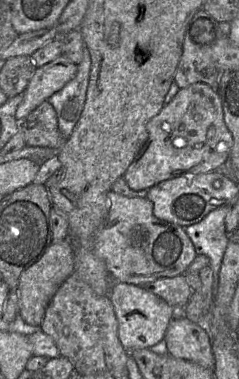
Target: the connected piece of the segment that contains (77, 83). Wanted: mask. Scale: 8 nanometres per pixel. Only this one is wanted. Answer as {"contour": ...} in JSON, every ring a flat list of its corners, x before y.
{"contour":[[84,43,83,59,77,65,77,73,60,91,47,101,53,106,58,121,58,130,68,140,79,121,85,101,91,71,91,56]]}

